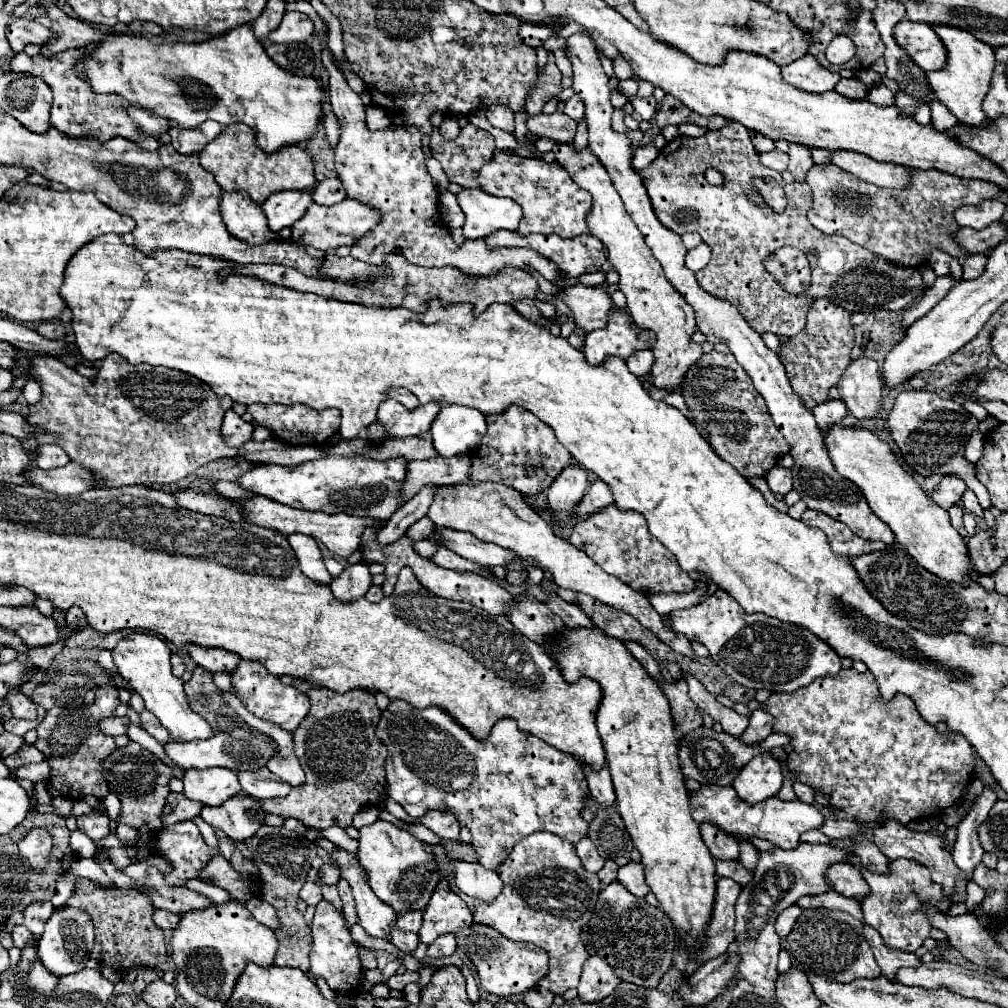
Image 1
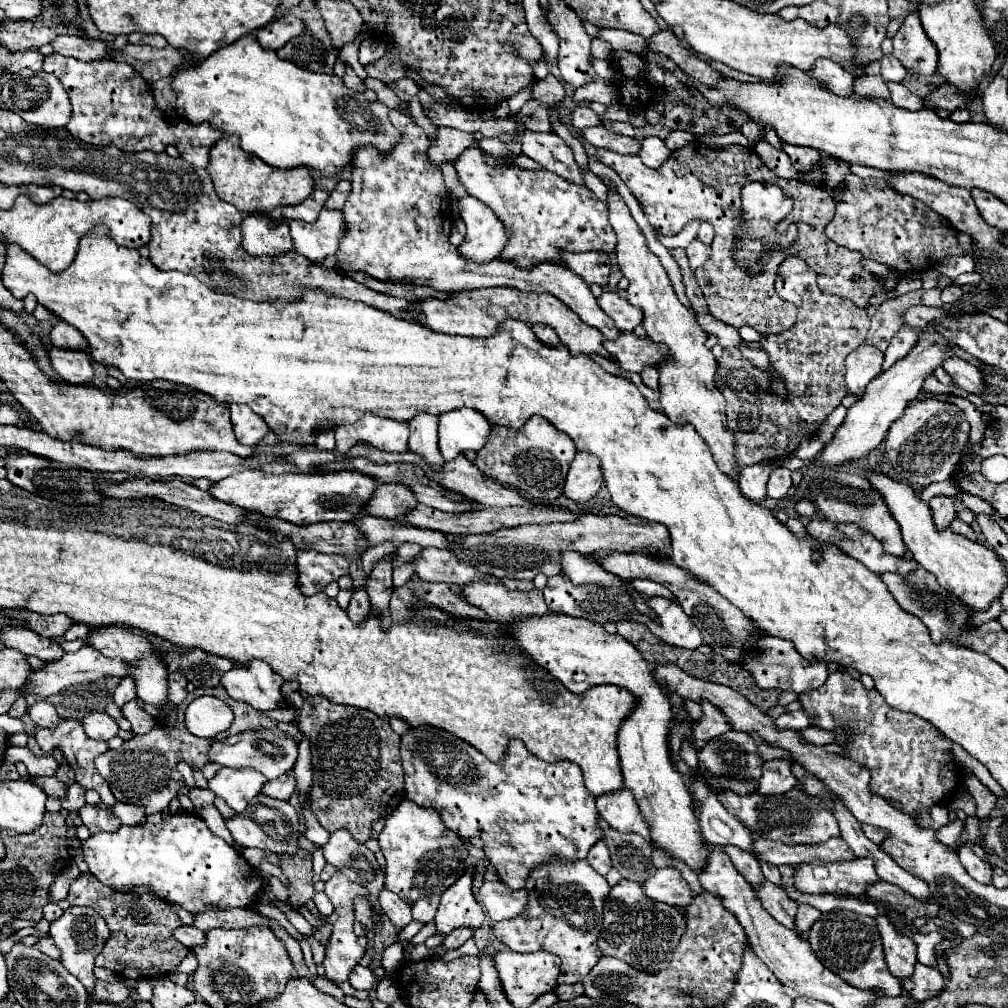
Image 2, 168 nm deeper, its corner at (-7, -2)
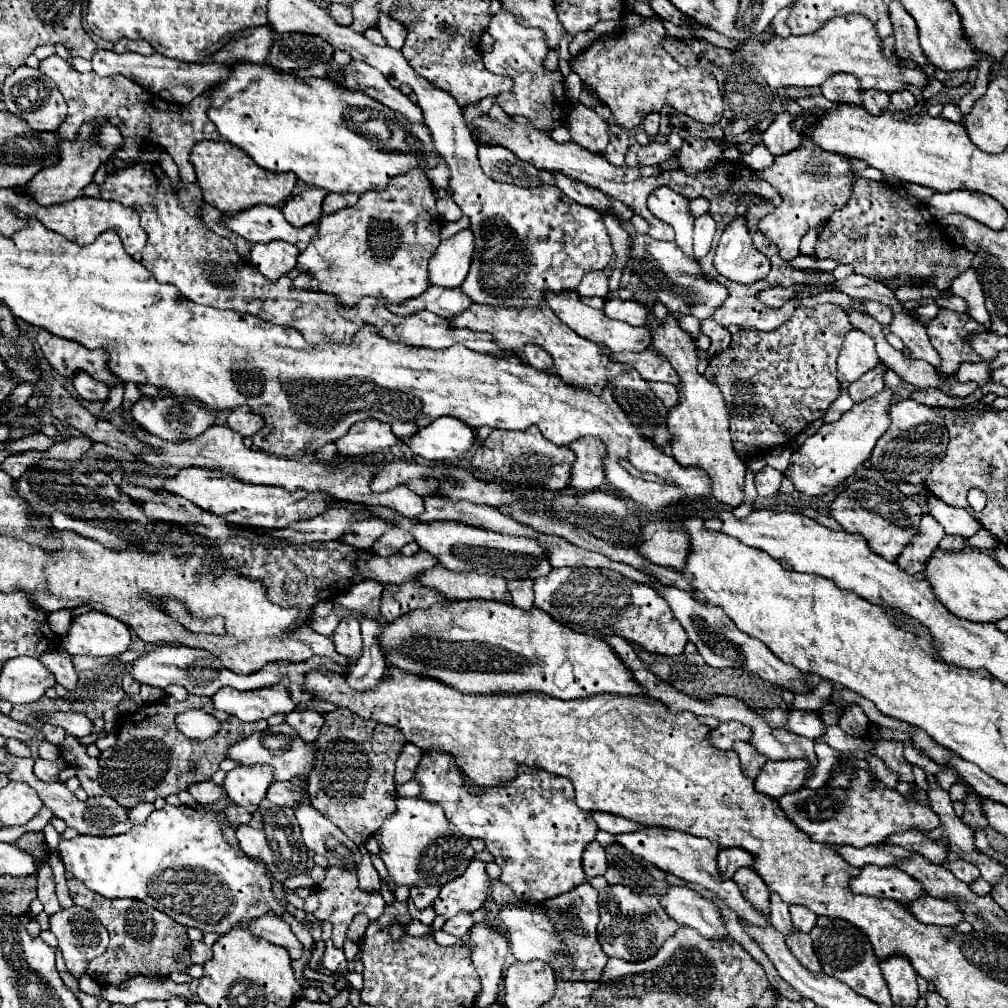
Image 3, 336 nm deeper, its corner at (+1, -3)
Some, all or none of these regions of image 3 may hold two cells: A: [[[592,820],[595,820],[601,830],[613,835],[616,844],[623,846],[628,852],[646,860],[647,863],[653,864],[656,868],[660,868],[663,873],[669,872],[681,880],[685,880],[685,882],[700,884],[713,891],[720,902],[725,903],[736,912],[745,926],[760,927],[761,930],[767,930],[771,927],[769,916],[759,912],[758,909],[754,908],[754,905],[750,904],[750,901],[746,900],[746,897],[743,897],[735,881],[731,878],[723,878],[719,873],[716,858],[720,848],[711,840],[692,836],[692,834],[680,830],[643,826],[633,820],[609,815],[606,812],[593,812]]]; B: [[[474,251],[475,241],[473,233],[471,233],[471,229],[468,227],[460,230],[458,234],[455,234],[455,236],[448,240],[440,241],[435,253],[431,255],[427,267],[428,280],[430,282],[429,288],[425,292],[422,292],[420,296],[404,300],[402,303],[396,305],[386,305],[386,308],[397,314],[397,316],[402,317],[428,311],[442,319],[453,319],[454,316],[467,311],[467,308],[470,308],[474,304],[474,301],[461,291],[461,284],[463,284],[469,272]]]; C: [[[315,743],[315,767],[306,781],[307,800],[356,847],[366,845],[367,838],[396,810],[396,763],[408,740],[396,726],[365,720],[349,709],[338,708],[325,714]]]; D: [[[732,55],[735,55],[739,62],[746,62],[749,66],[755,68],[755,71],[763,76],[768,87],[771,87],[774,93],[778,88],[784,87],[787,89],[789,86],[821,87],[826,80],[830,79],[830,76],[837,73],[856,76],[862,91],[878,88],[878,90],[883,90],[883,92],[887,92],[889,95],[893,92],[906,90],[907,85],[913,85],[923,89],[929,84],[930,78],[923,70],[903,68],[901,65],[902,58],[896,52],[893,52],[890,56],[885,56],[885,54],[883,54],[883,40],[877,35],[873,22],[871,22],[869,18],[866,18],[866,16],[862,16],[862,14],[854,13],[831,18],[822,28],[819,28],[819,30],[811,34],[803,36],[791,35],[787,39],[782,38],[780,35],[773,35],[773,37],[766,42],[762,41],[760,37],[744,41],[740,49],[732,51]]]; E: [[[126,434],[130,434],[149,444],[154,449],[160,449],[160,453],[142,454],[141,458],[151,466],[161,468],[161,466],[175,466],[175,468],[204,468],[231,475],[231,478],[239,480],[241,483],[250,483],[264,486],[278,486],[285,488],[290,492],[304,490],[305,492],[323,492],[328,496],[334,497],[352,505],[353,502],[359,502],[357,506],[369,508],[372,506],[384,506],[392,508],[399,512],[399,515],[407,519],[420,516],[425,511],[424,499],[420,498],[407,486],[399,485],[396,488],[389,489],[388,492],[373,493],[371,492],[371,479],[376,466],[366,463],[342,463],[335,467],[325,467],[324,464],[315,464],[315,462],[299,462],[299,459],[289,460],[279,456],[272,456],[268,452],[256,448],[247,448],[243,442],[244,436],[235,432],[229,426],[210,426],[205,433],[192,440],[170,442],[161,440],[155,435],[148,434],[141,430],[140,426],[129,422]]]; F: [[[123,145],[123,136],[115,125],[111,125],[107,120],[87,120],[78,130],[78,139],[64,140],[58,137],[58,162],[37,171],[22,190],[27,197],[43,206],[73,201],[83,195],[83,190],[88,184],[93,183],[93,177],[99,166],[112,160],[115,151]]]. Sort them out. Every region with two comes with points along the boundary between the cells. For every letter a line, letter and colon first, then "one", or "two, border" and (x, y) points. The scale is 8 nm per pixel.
A: two, border (644, 826), (639, 830), (627, 831), (614, 836)
B: two, border (430, 285), (445, 287), (460, 287)
C: one
D: one
E: one
F: one

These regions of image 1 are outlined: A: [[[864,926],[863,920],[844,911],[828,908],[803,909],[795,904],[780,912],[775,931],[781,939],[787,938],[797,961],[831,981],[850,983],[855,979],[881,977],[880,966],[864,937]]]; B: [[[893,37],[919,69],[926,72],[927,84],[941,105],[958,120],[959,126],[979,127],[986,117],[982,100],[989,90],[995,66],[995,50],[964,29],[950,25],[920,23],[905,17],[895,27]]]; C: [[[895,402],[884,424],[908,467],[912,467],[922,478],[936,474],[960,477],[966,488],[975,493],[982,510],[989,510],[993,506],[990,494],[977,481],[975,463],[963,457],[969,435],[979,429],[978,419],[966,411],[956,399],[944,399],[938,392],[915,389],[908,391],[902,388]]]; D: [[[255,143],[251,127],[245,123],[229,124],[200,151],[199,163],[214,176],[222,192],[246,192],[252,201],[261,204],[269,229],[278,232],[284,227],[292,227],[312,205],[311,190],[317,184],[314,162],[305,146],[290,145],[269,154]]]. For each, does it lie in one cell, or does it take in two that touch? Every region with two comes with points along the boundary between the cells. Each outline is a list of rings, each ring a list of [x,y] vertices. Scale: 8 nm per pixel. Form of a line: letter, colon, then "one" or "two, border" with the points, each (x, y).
A: two, border (803, 909), (794, 923), (787, 937)
B: two, border (931, 26), (944, 47), (945, 60), (940, 68), (926, 72)
C: one
D: two, border (310, 190), (279, 190), (272, 193), (261, 204)

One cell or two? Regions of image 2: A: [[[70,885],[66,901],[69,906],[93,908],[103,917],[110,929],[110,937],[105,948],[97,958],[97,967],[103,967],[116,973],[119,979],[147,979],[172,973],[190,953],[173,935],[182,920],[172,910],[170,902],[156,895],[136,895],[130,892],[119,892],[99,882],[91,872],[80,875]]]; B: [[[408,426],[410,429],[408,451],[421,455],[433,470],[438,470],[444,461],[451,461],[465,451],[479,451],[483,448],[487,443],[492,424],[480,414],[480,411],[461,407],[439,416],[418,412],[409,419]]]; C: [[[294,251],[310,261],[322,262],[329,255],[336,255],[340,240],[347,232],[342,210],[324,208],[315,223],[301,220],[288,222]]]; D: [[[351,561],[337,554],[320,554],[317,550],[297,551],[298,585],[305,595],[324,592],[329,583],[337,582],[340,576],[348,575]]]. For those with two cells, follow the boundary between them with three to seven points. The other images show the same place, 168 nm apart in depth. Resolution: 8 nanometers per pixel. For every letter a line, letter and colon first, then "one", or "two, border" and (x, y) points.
A: one
B: two, border (438, 416), (437, 443), (439, 454), (444, 460)
C: one
D: one

